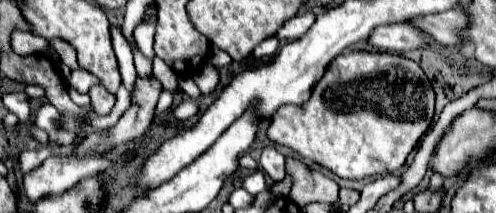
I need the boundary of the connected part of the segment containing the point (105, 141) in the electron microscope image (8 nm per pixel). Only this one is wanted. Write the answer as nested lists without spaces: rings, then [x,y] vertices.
[[[138,77],[134,83],[134,97],[132,97],[132,105],[126,109],[126,113],[120,117],[120,121],[104,131],[98,133],[90,133],[82,145],[78,145],[78,149],[74,153],[94,153],[98,149],[106,151],[110,147],[116,147],[124,141],[136,139],[140,135],[144,135],[144,131],[148,129],[152,117],[154,117],[154,109],[158,103],[158,97],[162,93],[162,85],[156,77]]]

